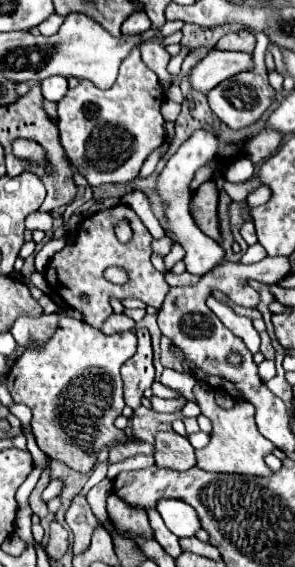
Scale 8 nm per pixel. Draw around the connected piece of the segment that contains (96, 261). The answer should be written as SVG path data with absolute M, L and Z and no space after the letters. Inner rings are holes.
M118 204L110 210L100 210L92 216L88 216L78 232L76 232L76 238L72 244L66 244L64 250L60 250L48 264L46 268L46 280L48 284L52 286L52 290L70 306L70 308L76 308L82 312L82 320L88 322L90 326L94 328L100 328L102 322L106 320L106 316L112 314L112 308L108 304L110 298L118 298L118 300L124 300L124 298L138 298L142 300L146 306L152 306L152 308L160 308L170 286L164 282L164 274L158 272L152 262L150 262L150 256L152 256L152 248L150 248L150 242L152 242L152 236L148 232L148 228L142 224L142 220L136 216L136 212L124 204ZM120 220L128 220L130 226L132 226L132 240L122 244L116 234L114 234L114 228ZM108 266L120 266L128 272L130 280L124 284L124 286L116 286L112 282L108 282L104 278L104 270ZM82 296L86 296L88 300L82 302Z

